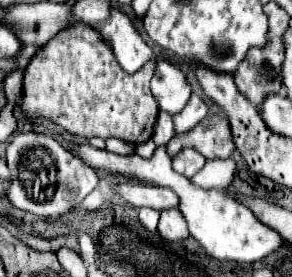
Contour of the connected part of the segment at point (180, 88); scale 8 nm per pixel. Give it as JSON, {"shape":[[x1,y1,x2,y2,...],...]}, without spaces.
{"shape":[[168,60,158,62,150,88,152,88,152,94,154,94,160,110,170,116,180,114,192,96,192,88,190,88,184,72]]}

